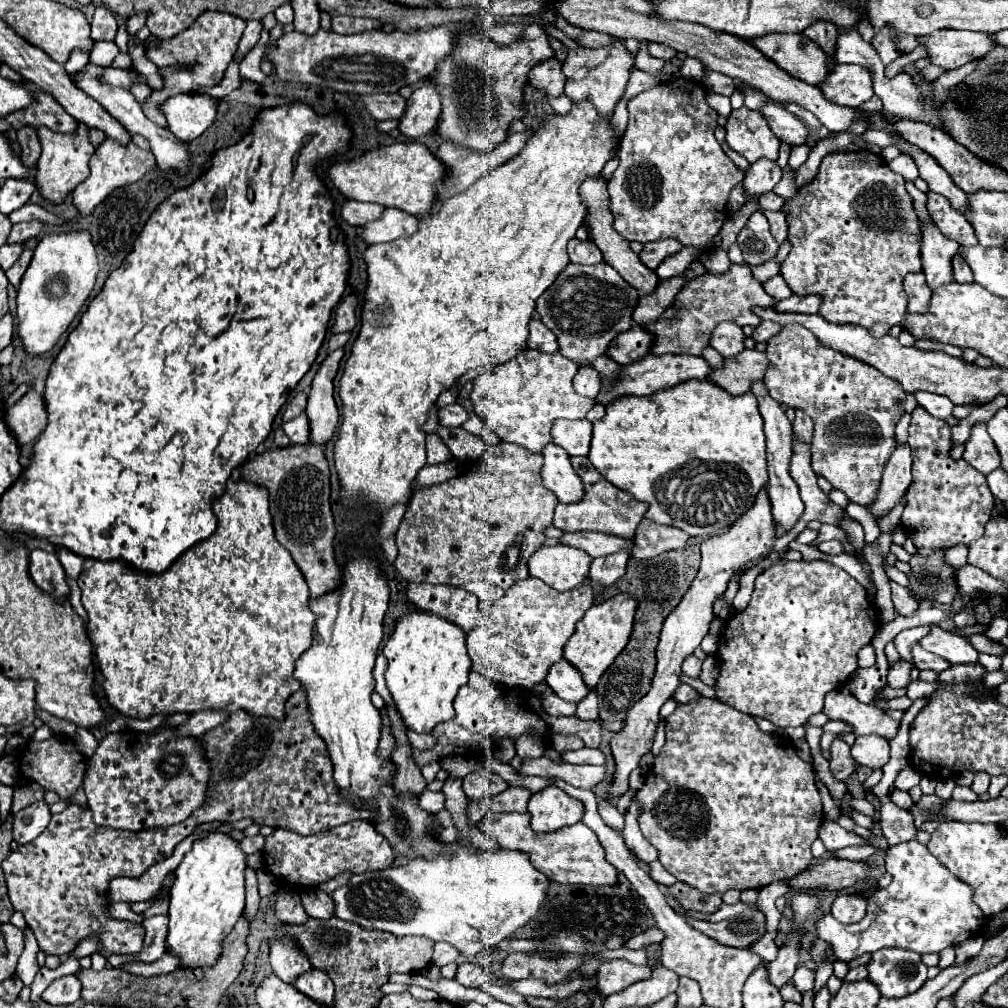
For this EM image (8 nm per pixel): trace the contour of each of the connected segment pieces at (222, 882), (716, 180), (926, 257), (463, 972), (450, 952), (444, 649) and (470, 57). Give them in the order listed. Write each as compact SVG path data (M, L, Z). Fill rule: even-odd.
M210 832L206 838L194 842L192 850L176 868L176 880L170 888L166 946L178 958L180 968L206 968L214 966L220 958L224 938L244 912L244 860L246 854L240 852L232 836Z
M684 78L662 82L660 86L634 96L628 102L628 112L628 128L618 148L620 164L608 182L610 212L614 216L612 228L628 242L646 244L662 238L674 238L680 240L682 246L708 252L726 220L730 190L742 182L744 172L724 154L720 142L714 138L718 114L706 104L704 86Z
M920 220L922 244L922 270L926 274L926 282L930 288L952 282L952 256L958 252L958 244L948 240L932 222Z
M464 962L458 966L458 974L456 974L456 980L462 984L462 986L470 986L470 988L480 988L482 984L490 982L490 974L486 968L478 966L478 964L472 964L472 962Z
M436 942L434 944L434 958L432 958L432 962L436 966L444 966L448 962L456 962L458 956L460 956L458 950L454 946L450 946L448 942Z
M410 612L396 622L394 634L384 646L388 670L384 674L386 688L406 724L414 732L430 734L436 724L454 718L452 700L460 686L468 682L470 658L466 654L466 634L428 612Z
M528 26L524 30L524 42L520 46L496 46L488 42L484 34L468 34L460 38L456 54L444 58L436 66L436 74L430 76L430 82L440 90L442 114L434 130L436 142L456 142L458 146L468 146L486 154L502 142L514 120L526 116L524 106L524 86L528 84L528 70L536 62L544 62L554 56L548 38L540 34L540 26Z

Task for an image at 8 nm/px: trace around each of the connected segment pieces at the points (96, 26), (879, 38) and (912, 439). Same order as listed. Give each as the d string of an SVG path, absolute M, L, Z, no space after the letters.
M96 6L96 14L92 20L92 40L114 40L116 36L116 18L106 6Z
M886 26L882 32L876 34L876 38L874 38L874 42L872 42L872 46L878 50L878 54L880 54L880 58L882 58L884 64L890 64L892 60L896 60L896 58L902 56L902 54L896 50L896 44L894 44L892 38L890 38L890 30L892 30L892 28Z
M920 406L912 412L908 446L912 450L912 484L904 496L904 512L900 524L904 532L920 550L920 554L932 554L938 548L950 548L954 544L970 544L984 534L984 526L990 520L994 508L994 496L986 484L986 478L950 456L952 432L944 420L932 418Z

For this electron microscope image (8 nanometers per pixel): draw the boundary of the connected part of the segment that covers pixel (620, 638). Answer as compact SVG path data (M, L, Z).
M618 594L602 604L594 604L588 614L578 622L576 632L572 634L570 642L564 646L564 660L568 660L580 674L588 688L594 688L606 668L614 662L614 658L624 650L628 636L632 632L636 612L636 600L626 594Z

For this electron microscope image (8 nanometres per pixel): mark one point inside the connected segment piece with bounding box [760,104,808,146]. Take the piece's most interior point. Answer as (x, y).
(788, 128)

